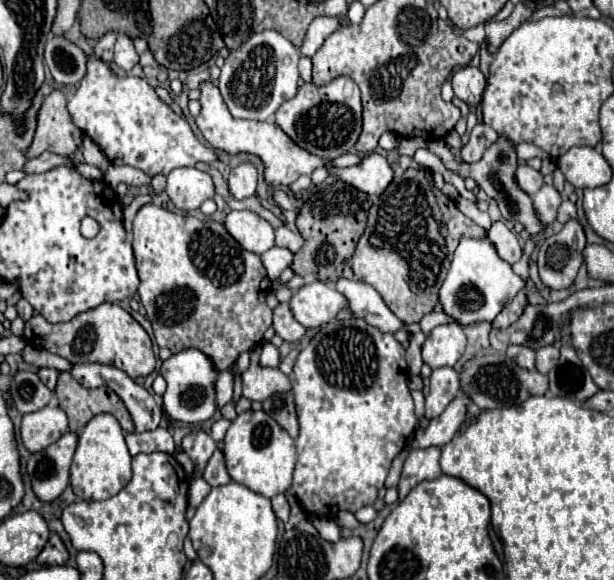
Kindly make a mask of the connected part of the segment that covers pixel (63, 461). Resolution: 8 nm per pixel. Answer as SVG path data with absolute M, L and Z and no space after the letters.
M67 431L59 441L39 453L33 453L27 461L27 473L31 477L33 491L41 501L57 499L69 485L69 465L75 447L77 433Z

